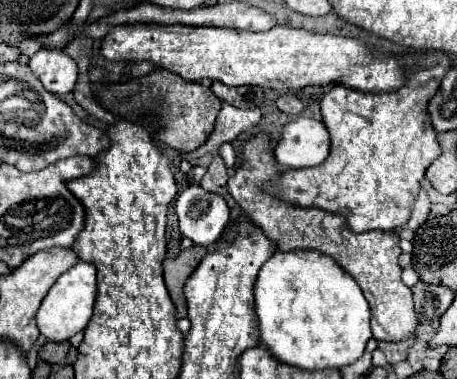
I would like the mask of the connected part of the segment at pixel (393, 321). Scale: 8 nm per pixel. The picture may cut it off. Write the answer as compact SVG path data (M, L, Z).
M257 134L243 144L241 164L235 174L229 178L229 194L241 206L247 218L251 218L261 230L277 244L279 250L303 250L313 248L333 256L339 266L343 266L363 290L369 306L371 306L371 330L373 338L379 342L399 342L403 338L415 336L417 314L413 308L411 290L401 280L401 266L397 262L401 248L399 236L395 232L385 230L369 230L369 232L353 232L347 228L347 218L341 214L329 214L319 208L301 208L281 202L281 198L269 194L265 186L271 178L281 174L281 166L277 164L269 134Z

